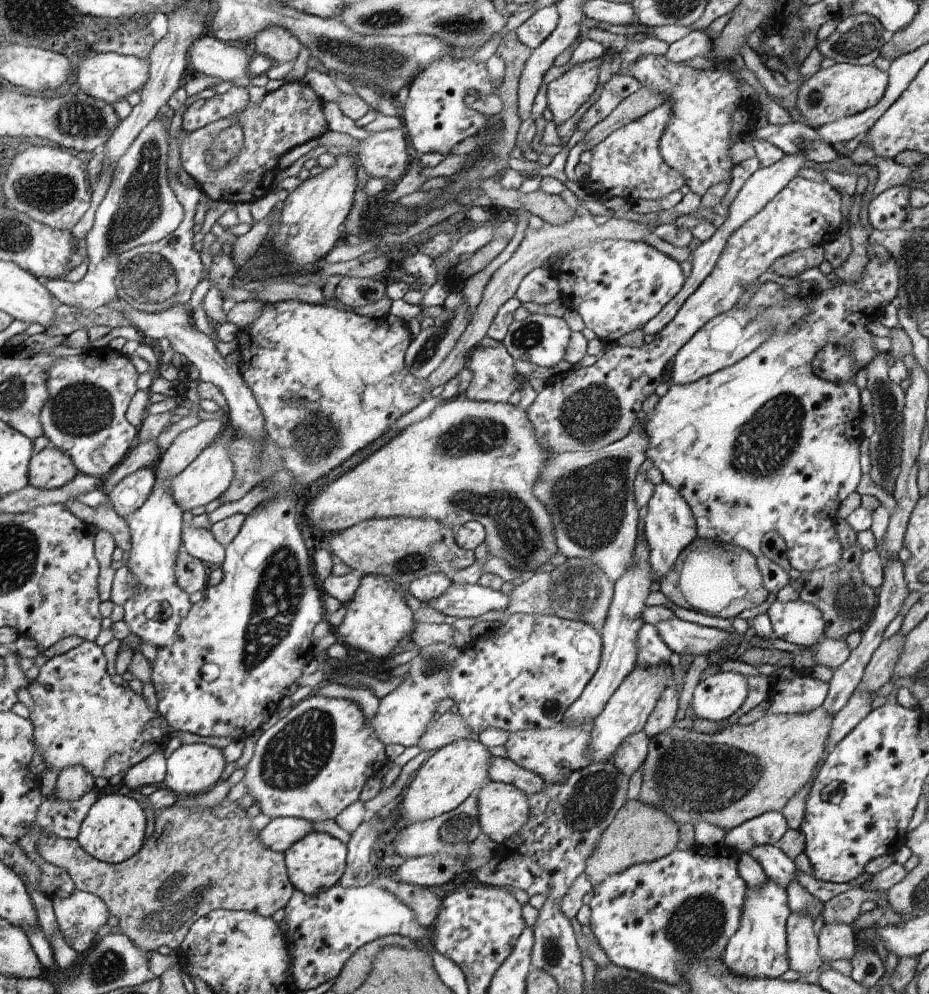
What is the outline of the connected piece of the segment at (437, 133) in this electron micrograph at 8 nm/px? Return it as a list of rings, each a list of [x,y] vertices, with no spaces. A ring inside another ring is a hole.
[[[452,56],[440,58],[432,62],[428,68],[420,72],[411,81],[408,97],[402,103],[402,123],[408,129],[408,136],[411,136],[413,150],[415,154],[421,156],[427,152],[440,152],[444,156],[450,155],[450,150],[465,138],[474,136],[484,130],[486,126],[486,116],[477,110],[472,110],[464,104],[466,96],[473,98],[488,98],[492,94],[492,76],[486,68],[486,62],[476,62],[473,58],[456,59]]]

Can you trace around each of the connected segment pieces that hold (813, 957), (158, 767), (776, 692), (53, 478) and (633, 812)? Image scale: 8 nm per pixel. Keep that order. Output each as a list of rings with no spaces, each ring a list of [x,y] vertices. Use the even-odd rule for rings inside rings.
[[[791,912],[787,920],[787,952],[789,968],[795,970],[800,976],[806,976],[823,965],[820,958],[818,935],[814,933],[814,920],[808,914]]]
[[[154,752],[146,760],[142,760],[129,768],[122,778],[122,783],[131,791],[140,791],[144,786],[161,786],[167,770],[164,753]]]
[[[798,674],[789,681],[778,680],[771,686],[771,714],[800,714],[823,706],[830,684],[810,674]]]
[[[49,445],[31,458],[31,484],[48,490],[63,487],[79,474],[79,468],[66,452]]]
[[[631,799],[624,803],[615,815],[614,822],[603,832],[594,854],[588,859],[586,876],[593,886],[600,884],[612,874],[620,874],[634,864],[646,863],[668,856],[676,849],[680,839],[680,825],[662,808],[644,804],[642,800]]]

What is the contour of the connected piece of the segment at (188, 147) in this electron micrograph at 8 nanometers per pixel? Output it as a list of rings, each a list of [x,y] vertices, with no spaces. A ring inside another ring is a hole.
[[[289,81],[275,91],[267,93],[262,102],[249,102],[238,114],[238,126],[243,130],[244,146],[236,154],[236,158],[230,160],[226,166],[212,168],[204,160],[204,154],[210,150],[214,138],[233,124],[236,124],[236,120],[224,118],[186,133],[182,140],[181,160],[184,170],[192,176],[204,194],[212,200],[225,200],[234,204],[252,203],[264,197],[274,187],[275,176],[283,156],[292,148],[319,139],[328,130],[320,96],[304,81]],[[246,174],[250,178],[244,178]]]

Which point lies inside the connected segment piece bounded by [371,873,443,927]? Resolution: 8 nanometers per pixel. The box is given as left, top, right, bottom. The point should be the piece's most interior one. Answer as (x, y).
(426, 903)

